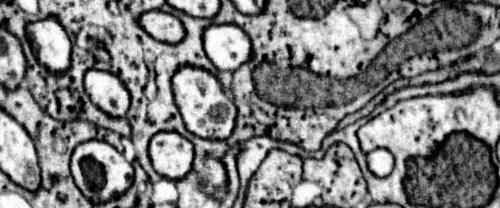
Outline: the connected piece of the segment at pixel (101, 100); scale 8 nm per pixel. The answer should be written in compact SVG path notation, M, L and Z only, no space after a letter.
M87 70L85 92L91 102L109 116L125 116L129 110L129 90L117 76L103 70Z

